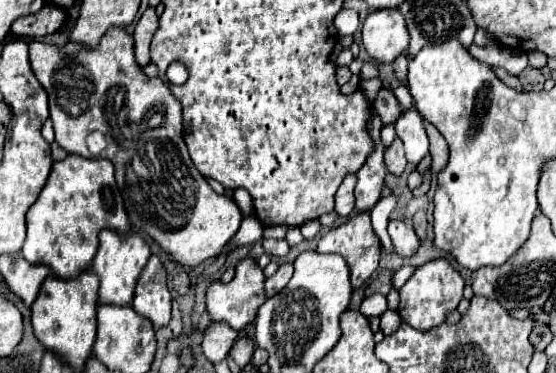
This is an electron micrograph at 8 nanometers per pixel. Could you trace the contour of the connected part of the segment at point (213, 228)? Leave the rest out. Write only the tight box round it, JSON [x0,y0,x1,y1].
[30,27,242,267]

